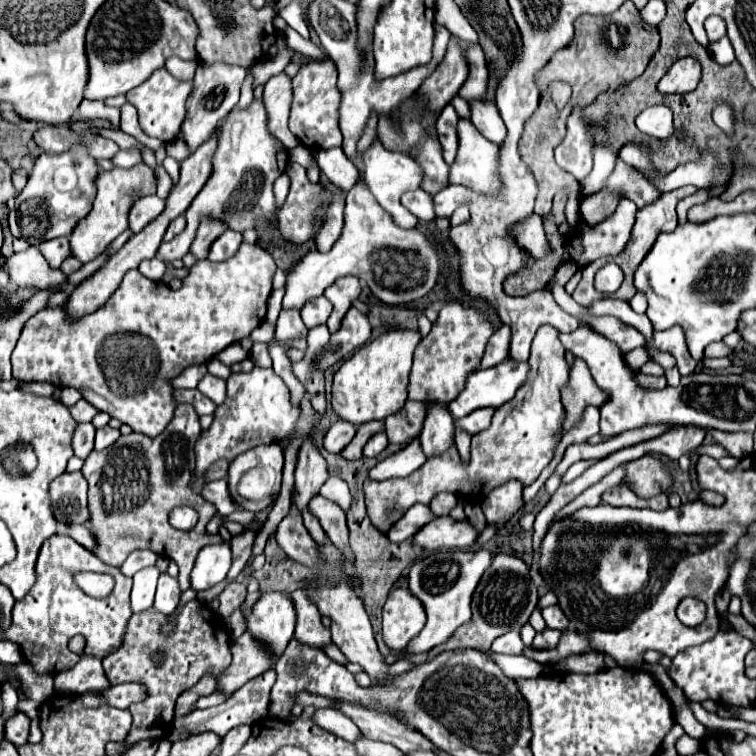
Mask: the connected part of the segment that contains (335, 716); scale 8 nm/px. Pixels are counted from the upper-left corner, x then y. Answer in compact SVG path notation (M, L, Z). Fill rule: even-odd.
M318 710L314 716L312 716L314 724L324 728L326 732L332 732L348 742L354 742L358 736L360 736L360 730L358 726L344 714L340 714L340 710Z

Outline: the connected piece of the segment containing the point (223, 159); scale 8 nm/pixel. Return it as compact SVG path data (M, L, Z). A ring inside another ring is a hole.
M254 100L252 106L246 110L234 108L220 126L220 142L214 154L214 172L212 178L206 182L204 190L194 198L192 206L186 210L186 228L174 240L162 242L156 256L166 264L172 266L174 260L182 258L194 238L196 226L200 222L200 214L212 214L224 222L228 222L230 230L244 232L254 228L256 216L270 214L274 210L274 194L272 182L282 174L282 166L288 166L288 152L280 140L276 140L266 130L266 110L262 100Z

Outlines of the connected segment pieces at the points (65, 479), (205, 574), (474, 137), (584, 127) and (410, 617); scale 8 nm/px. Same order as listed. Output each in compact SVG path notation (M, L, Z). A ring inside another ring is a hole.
M62 474L50 482L54 518L64 524L86 524L90 518L86 500L86 478L82 474Z
M228 542L204 546L196 558L196 566L192 570L192 588L206 590L218 582L222 582L232 564L232 550Z
M468 120L458 122L458 154L454 164L450 166L450 184L462 184L478 194L498 194L502 190L502 178L498 172L498 158L500 158L500 148L494 142L488 142Z
M576 108L568 116L568 134L566 142L555 149L555 159L560 168L570 172L579 182L592 170L593 147L588 124L582 116L582 110Z
M398 586L392 588L384 610L382 610L382 624L384 624L384 642L392 648L406 648L408 642L424 628L426 612L422 602L410 594L408 588Z

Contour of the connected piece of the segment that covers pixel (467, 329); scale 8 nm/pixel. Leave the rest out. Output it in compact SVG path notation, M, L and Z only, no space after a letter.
M446 302L436 322L432 324L430 334L420 342L420 348L416 348L408 384L408 398L422 402L430 398L444 404L452 402L464 390L468 374L478 370L484 348L492 334L494 326L482 310L468 308L460 302Z

